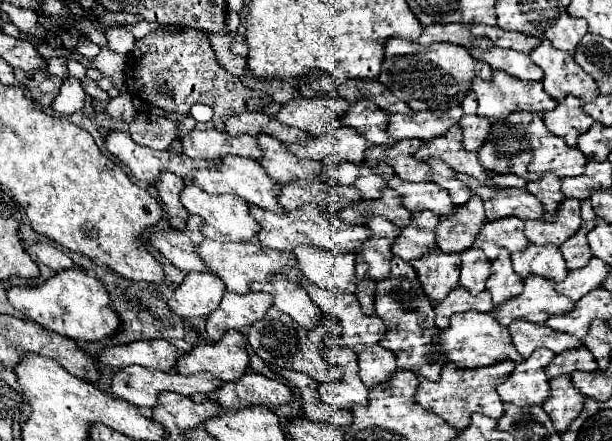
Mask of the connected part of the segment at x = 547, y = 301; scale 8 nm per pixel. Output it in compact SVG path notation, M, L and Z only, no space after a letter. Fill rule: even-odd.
M531 275L529 279L525 279L523 293L519 297L509 299L501 307L493 309L491 315L507 327L517 319L525 319L531 323L545 323L545 319L549 319L551 315L569 313L573 311L573 307L575 301L571 301L565 295L559 295L553 289L551 281Z

